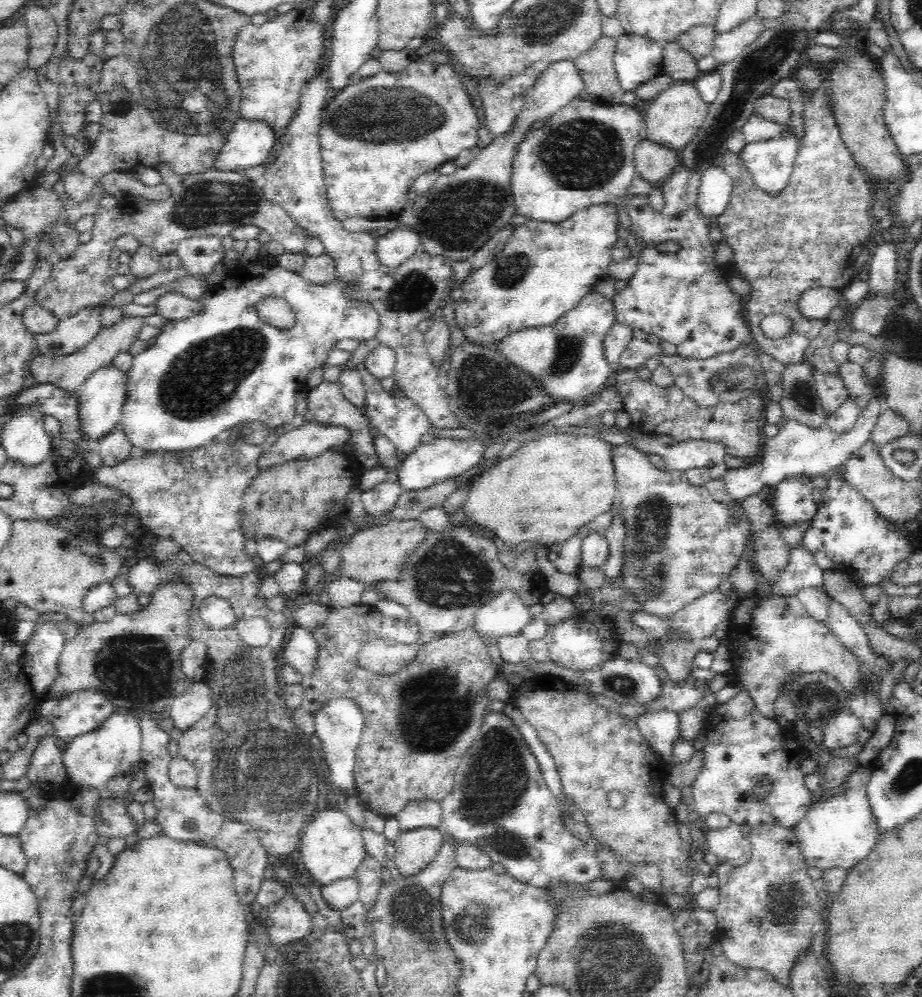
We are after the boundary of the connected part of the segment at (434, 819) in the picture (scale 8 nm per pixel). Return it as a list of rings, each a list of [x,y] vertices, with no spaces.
[[[414,800],[395,817],[403,832],[422,828],[438,829],[442,821],[441,803],[435,800]]]

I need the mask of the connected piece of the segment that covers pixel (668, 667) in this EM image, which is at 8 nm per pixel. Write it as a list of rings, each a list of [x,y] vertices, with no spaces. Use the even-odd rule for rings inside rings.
[[[669,627],[662,638],[649,639],[643,647],[648,654],[658,658],[660,666],[668,673],[669,680],[689,680],[690,669],[699,650],[688,633]]]

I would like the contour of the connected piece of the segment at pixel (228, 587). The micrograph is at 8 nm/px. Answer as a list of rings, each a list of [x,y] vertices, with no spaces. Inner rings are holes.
[[[185,551],[178,552],[176,558],[168,564],[168,573],[180,573],[184,581],[194,587],[194,602],[190,629],[192,640],[205,644],[206,660],[199,679],[207,684],[212,696],[212,708],[190,731],[185,731],[177,740],[178,756],[184,758],[197,771],[196,789],[214,812],[229,821],[246,822],[257,829],[258,839],[266,854],[284,856],[297,850],[301,834],[306,826],[322,812],[322,790],[332,790],[330,776],[318,777],[317,772],[329,772],[328,763],[324,759],[322,749],[313,749],[310,736],[294,723],[294,712],[287,708],[286,700],[282,698],[282,685],[279,679],[279,669],[283,647],[286,645],[291,625],[286,616],[270,610],[267,599],[262,594],[264,577],[258,570],[253,570],[241,577],[229,577],[212,572],[204,564],[196,562]],[[210,596],[218,596],[225,600],[234,611],[236,620],[246,620],[250,617],[264,617],[271,628],[270,640],[259,647],[248,647],[234,625],[215,629],[206,626],[200,615],[202,602]]]

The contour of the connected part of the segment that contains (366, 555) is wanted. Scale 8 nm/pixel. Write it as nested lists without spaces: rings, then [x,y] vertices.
[[[390,520],[384,526],[370,527],[358,532],[339,552],[338,572],[340,578],[355,580],[366,591],[386,580],[396,580],[405,567],[414,549],[427,535],[426,528],[419,521]]]

